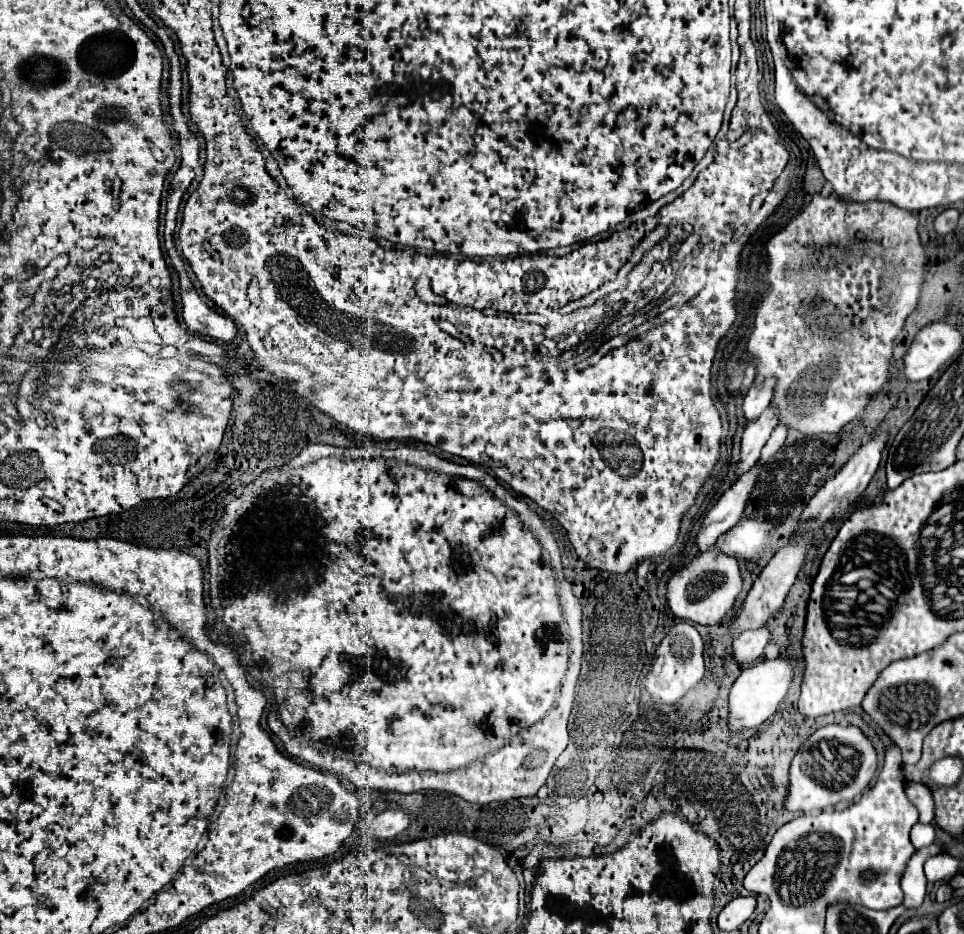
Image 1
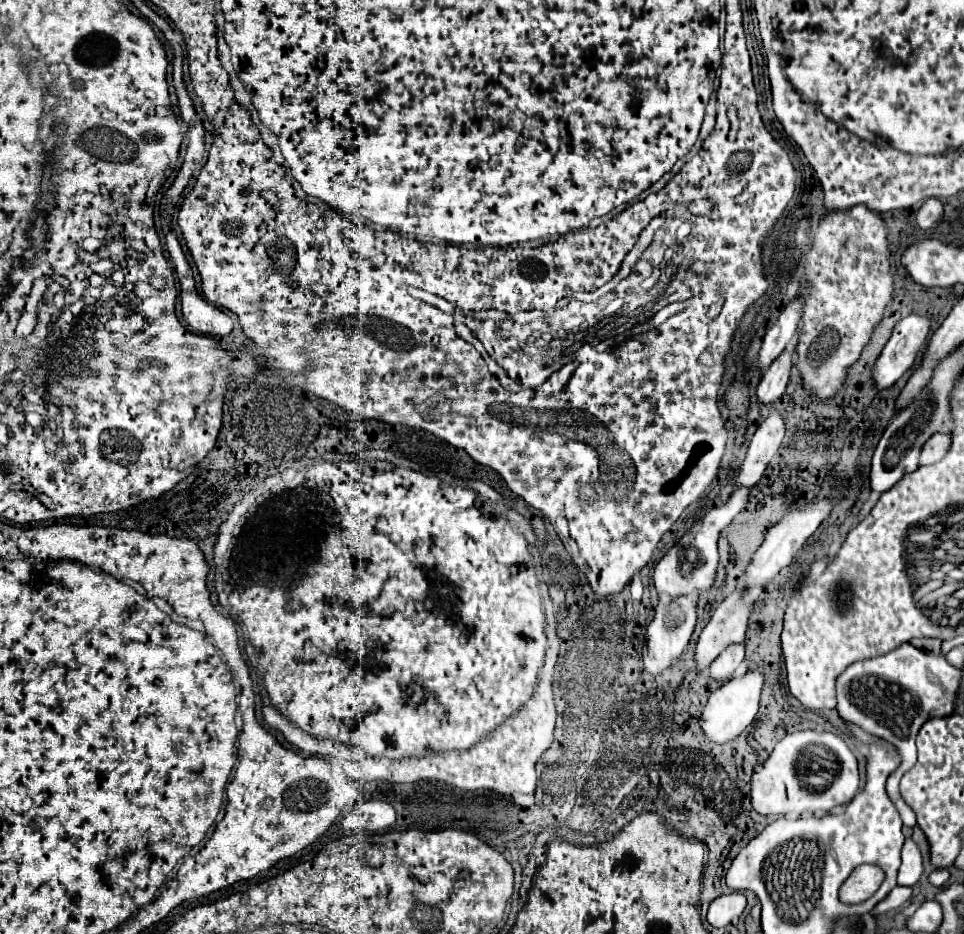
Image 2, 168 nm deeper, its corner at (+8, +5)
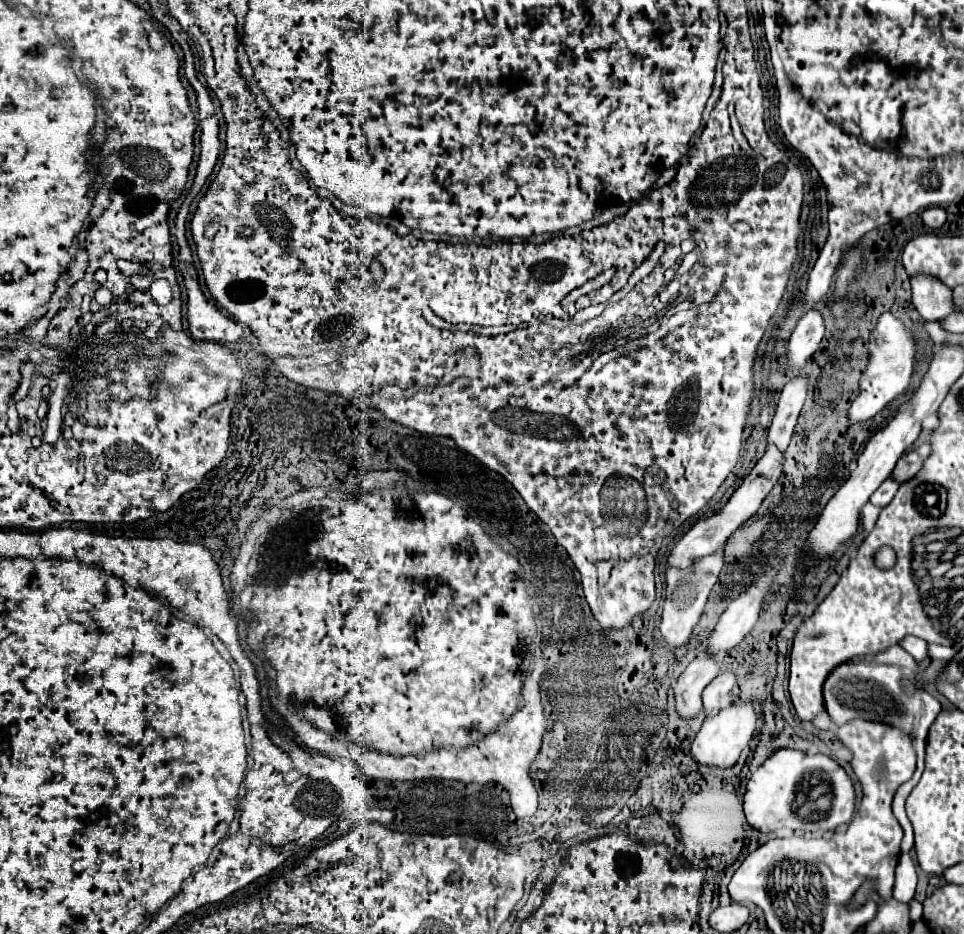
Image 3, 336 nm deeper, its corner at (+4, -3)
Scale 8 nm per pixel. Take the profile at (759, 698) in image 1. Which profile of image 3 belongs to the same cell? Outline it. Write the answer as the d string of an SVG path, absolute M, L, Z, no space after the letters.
M732 704L724 710L720 710L716 716L708 718L700 732L696 734L690 754L692 760L710 768L730 768L738 762L738 756L742 752L742 748L750 742L752 734L756 728L756 712L752 708L752 704Z

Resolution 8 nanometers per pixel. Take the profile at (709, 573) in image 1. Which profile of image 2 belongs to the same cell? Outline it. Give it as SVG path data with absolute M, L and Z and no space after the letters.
M736 490L736 494L720 508L710 510L706 516L694 522L694 526L682 536L682 540L666 552L666 556L656 564L654 568L654 586L658 594L668 594L670 598L680 598L684 594L696 592L698 596L708 592L716 582L716 570L718 570L718 536L720 532L732 522L732 518L746 506L750 490Z

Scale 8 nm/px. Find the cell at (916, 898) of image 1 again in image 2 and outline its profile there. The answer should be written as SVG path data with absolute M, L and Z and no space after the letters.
M896 886L878 906L874 906L872 914L878 916L878 914L890 912L890 910L898 910L898 908L902 908L910 898L912 898L912 888L908 888L908 886Z

